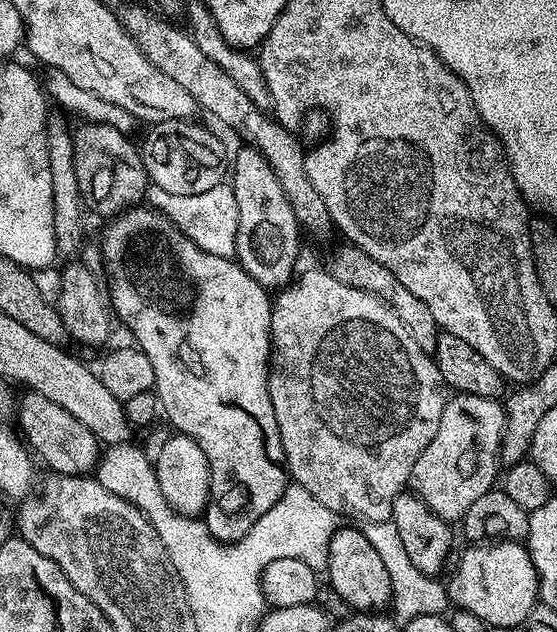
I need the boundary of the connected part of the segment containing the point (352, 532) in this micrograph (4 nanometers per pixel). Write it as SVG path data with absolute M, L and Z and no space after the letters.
M340 526L333 532L326 563L327 583L338 594L342 594L342 598L346 598L349 609L376 614L391 605L391 578L388 567L382 562L378 551L370 544L370 539L366 538L363 530L356 528Z

